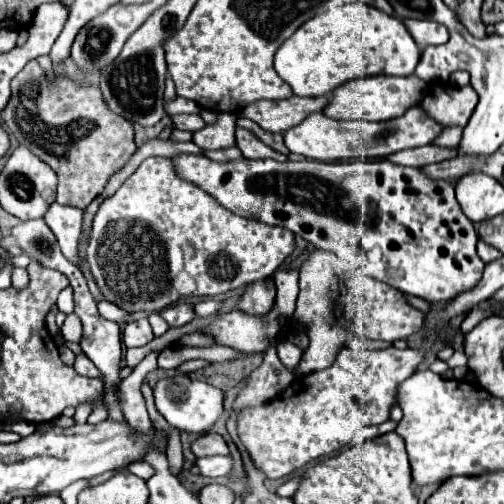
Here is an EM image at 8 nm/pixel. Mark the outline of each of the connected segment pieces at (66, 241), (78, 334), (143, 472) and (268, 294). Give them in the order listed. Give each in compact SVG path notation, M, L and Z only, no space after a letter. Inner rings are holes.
M52 202L44 214L44 222L56 234L62 254L78 264L78 240L80 240L80 224L82 224L82 210L72 206L60 206Z
M76 314L66 316L66 320L64 320L64 324L60 326L60 330L62 330L62 336L64 336L68 342L78 342L78 340L82 338L82 324L80 324L80 320L78 320Z
M134 462L128 466L128 470L136 476L140 476L142 480L148 480L154 474L154 468L150 468L150 464L146 464L146 462Z
M256 280L254 284L246 286L244 294L236 304L236 310L252 316L266 316L274 306L274 298L276 298L274 280Z

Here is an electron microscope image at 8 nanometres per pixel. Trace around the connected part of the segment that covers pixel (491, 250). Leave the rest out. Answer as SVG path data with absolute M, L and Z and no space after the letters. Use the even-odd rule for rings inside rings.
M478 240L478 256L482 258L482 262L492 262L500 256L500 250L496 250L494 246L490 244L484 244L482 240Z

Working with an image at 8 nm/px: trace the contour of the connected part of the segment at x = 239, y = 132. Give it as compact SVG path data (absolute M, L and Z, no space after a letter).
M236 128L236 144L242 152L244 158L250 158L250 160L258 160L258 158L274 158L278 162L286 162L286 156L282 154L276 154L274 150L270 150L270 146L262 144L252 132L244 130L244 128Z

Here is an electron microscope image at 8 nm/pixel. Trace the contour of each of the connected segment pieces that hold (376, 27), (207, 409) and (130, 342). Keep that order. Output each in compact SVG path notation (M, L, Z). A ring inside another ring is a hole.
M364 2L344 4L334 10L326 10L322 14L316 14L308 22L304 22L276 52L274 56L274 70L278 76L292 88L298 96L324 96L332 88L354 80L362 76L372 74L388 74L388 76L410 76L414 74L414 68L420 60L420 48L412 40L410 32L402 24L400 18L390 16L382 10L376 10L374 6L368 6Z
M176 374L170 378L160 378L154 386L154 404L156 410L166 418L166 422L178 430L186 430L186 432L196 432L196 434L204 434L208 432L214 422L222 416L222 398L224 392L210 386L208 382L202 380L192 380L186 374Z
M146 316L134 318L134 320L126 322L124 328L122 328L122 344L124 344L126 348L146 346L152 338L154 338L154 334L152 334L150 322L148 322Z

